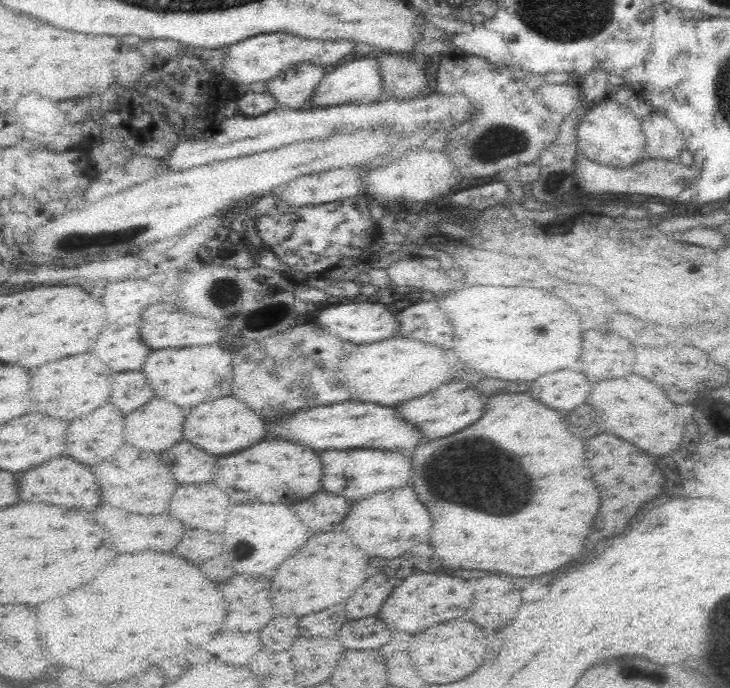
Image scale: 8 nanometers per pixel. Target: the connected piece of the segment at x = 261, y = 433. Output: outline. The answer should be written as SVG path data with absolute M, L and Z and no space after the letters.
M232 396L216 398L212 402L202 402L192 408L184 420L184 438L208 454L230 454L242 448L248 448L266 436L264 422L256 416L252 408L244 402L238 402Z

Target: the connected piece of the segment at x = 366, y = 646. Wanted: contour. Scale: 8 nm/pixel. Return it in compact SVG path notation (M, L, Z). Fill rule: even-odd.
M380 615L360 620L353 619L342 625L336 637L348 651L373 651L384 646L391 639L390 632L393 629L388 626Z

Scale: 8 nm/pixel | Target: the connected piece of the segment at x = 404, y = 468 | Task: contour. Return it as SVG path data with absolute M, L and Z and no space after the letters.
M328 449L318 455L322 460L322 486L324 486L324 491L326 493L332 492L336 496L344 496L350 501L358 500L368 496L368 494L412 484L410 456L403 452L396 454L396 451L392 452L386 449Z

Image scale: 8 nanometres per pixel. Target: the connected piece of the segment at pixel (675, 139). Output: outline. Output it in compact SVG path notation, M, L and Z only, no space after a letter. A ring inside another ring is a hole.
M653 114L650 120L641 122L641 131L645 138L644 152L650 160L674 163L677 156L684 163L685 140L670 119Z

